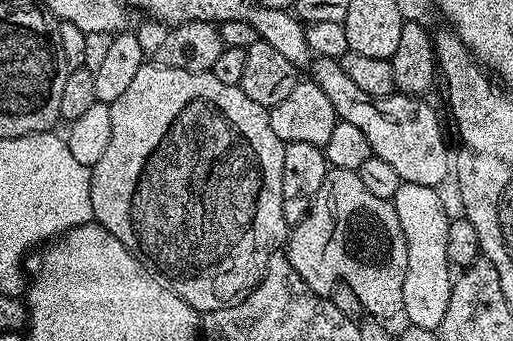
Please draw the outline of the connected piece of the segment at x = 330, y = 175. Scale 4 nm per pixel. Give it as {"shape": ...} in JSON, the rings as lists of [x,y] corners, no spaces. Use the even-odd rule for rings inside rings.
{"shape":[[[330,167],[308,213],[289,228],[284,243],[286,260],[312,289],[323,297],[343,279],[358,298],[367,316],[379,321],[401,312],[404,273],[408,269],[408,245],[389,199],[375,197],[362,184],[357,171]]]}

